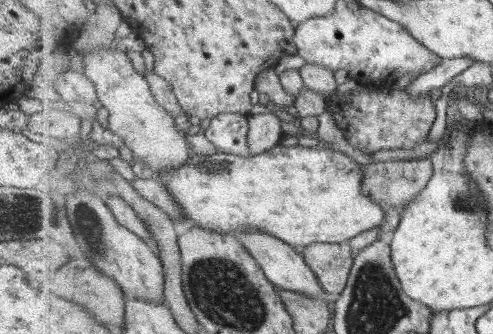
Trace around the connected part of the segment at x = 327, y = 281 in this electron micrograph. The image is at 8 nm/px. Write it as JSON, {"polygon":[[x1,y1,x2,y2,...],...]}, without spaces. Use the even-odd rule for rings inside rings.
{"polygon":[[315,242,300,250,305,262,317,274,319,284,327,293,341,294,349,282,349,273,355,264,350,242]]}

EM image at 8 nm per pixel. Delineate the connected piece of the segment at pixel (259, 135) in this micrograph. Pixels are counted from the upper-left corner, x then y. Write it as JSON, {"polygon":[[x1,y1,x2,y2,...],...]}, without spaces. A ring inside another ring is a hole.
{"polygon":[[275,114,249,115,249,151,259,155,280,144,281,121]]}

